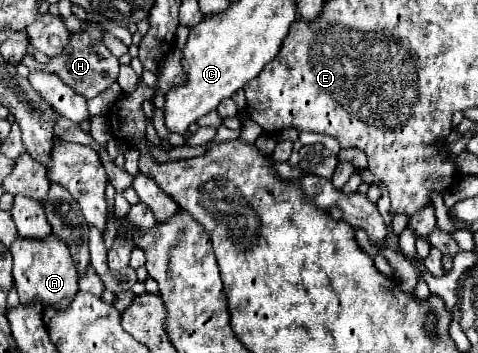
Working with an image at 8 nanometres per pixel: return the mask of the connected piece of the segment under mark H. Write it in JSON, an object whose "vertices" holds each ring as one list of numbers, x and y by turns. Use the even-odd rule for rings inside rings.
{"vertices":[[91,25,83,33,73,33,69,47,65,47,61,55,53,57,51,63,45,67,85,99,93,99,97,93,101,93,113,81,117,81,117,75,119,75,119,59,101,43,101,35,103,33,97,25]]}

